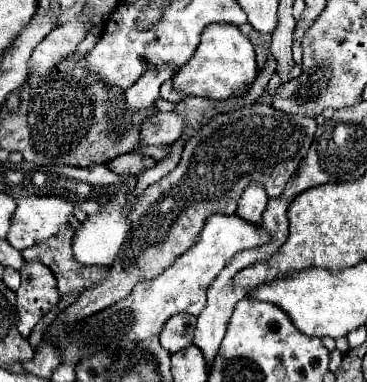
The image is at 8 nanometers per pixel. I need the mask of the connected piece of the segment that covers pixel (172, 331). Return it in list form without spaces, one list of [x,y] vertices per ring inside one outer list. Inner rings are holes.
[[[178,313],[178,315],[170,317],[170,321],[167,321],[166,325],[162,327],[160,343],[166,351],[176,353],[192,343],[194,329],[196,329],[196,317],[192,317],[188,313]]]

